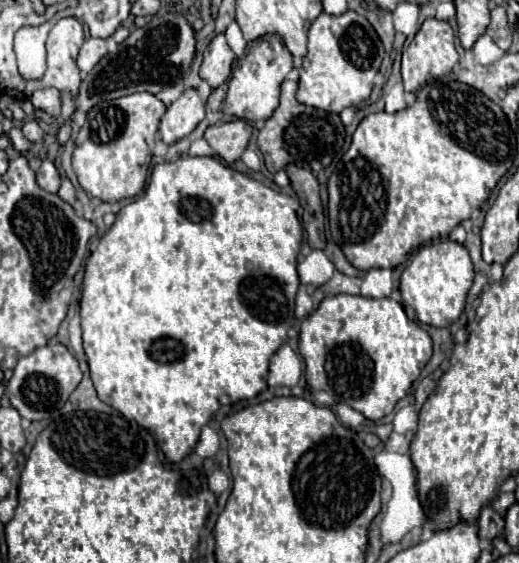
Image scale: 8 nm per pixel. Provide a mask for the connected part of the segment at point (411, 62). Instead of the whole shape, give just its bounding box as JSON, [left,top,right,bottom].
[402,18,458,92]

